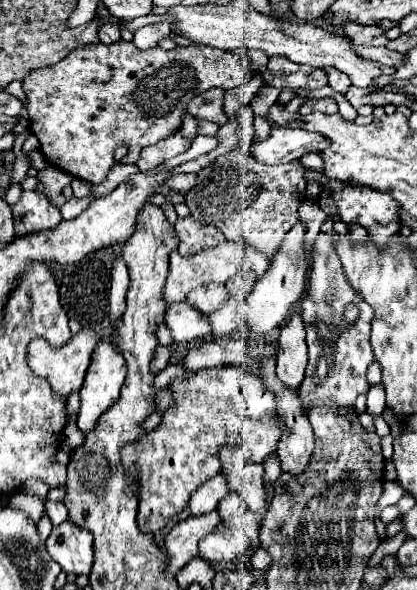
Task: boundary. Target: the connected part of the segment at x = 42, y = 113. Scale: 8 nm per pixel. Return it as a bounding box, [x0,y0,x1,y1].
[24,41,256,185]

